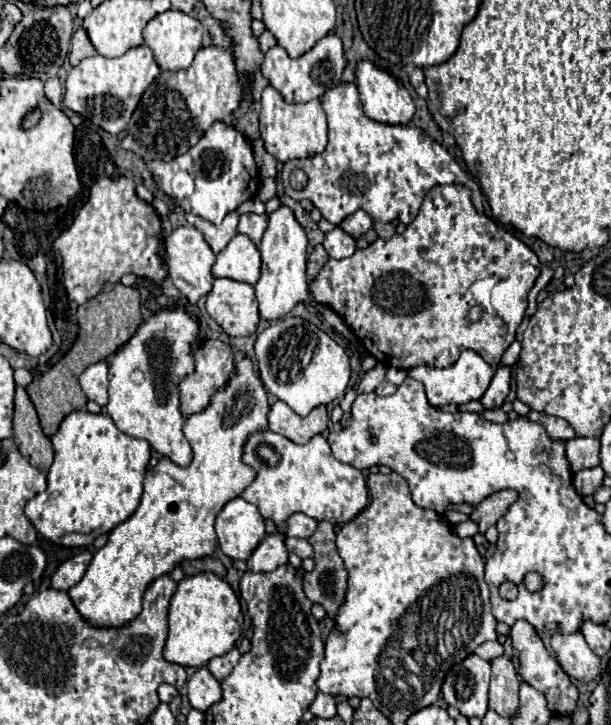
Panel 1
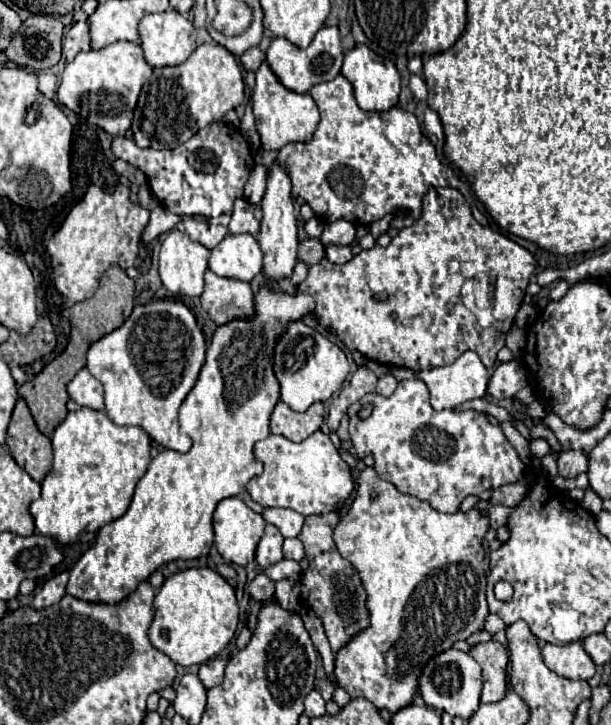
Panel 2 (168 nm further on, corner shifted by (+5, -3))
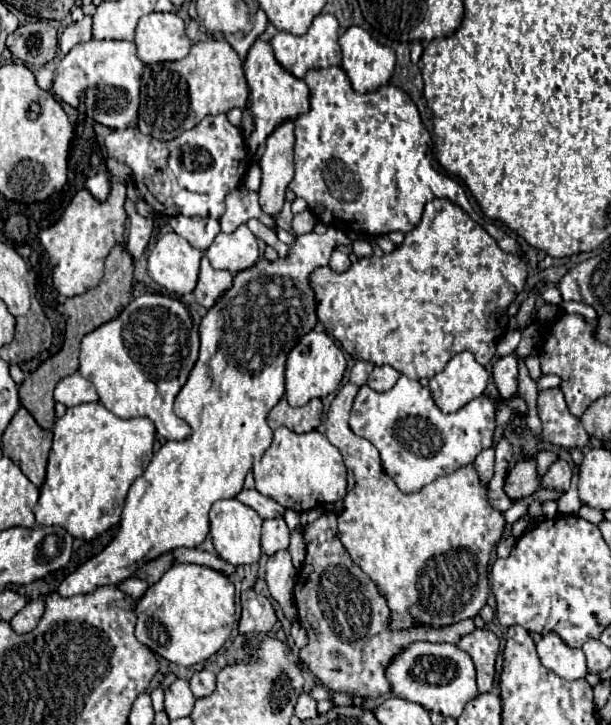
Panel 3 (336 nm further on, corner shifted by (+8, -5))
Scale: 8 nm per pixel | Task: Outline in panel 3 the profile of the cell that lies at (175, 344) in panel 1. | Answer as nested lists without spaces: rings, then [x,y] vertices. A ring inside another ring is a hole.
[[[147,293],[133,299],[119,317],[83,337],[79,373],[97,387],[99,401],[119,419],[149,417],[161,437],[183,441],[191,435],[191,429],[173,413],[173,399],[185,385],[197,353],[199,335],[193,333],[191,315],[185,305],[175,297]],[[127,327],[129,349],[123,339]]]

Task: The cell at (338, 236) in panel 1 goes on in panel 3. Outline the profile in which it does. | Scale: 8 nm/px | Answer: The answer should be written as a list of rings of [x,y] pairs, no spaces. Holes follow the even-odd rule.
[[[335,249],[335,253],[331,255],[331,261],[329,261],[329,267],[333,269],[333,271],[345,271],[347,267],[351,265],[351,261],[349,261],[349,257],[343,253],[343,251],[339,251],[339,249]]]

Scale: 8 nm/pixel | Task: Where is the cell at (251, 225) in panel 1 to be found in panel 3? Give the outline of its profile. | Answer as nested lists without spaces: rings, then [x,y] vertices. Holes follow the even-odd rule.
[[[245,187],[233,189],[227,195],[227,211],[221,217],[221,231],[223,233],[233,233],[239,225],[247,223],[251,217],[257,217],[259,221],[273,225],[273,221],[259,209],[259,201],[257,201],[257,193],[247,191]]]

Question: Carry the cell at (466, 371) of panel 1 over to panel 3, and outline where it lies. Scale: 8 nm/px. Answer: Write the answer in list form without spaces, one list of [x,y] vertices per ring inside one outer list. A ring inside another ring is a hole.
[[[463,351],[455,355],[441,373],[429,379],[429,389],[435,405],[443,413],[453,413],[479,397],[487,387],[487,379],[487,369],[479,365],[469,351]]]

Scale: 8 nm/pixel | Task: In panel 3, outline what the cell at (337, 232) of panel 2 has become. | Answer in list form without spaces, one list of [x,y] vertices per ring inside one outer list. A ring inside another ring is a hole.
[[[327,227],[325,233],[305,233],[297,237],[287,259],[277,259],[275,263],[263,259],[251,269],[235,275],[233,287],[223,293],[223,297],[219,297],[215,307],[207,311],[199,325],[201,351],[187,383],[175,397],[175,415],[191,425],[191,437],[185,441],[167,441],[153,455],[143,475],[139,475],[129,487],[115,537],[103,551],[93,555],[77,571],[63,579],[57,589],[61,597],[93,593],[103,585],[119,585],[135,575],[135,571],[145,563],[161,557],[163,553],[175,551],[179,547],[199,547],[205,541],[205,537],[209,535],[211,505],[219,499],[237,497],[243,489],[243,479],[251,469],[255,453],[261,453],[265,449],[263,437],[267,437],[267,445],[271,445],[273,431],[267,425],[267,415],[285,395],[283,371],[287,353],[293,349],[295,341],[299,341],[301,335],[309,333],[317,323],[309,273],[321,265],[327,265],[333,249],[347,243],[347,235],[333,227]]]

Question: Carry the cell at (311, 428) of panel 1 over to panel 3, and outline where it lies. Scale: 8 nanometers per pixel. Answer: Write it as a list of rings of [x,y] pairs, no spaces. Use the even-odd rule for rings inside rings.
[[[281,399],[269,413],[267,423],[275,431],[279,427],[287,427],[295,433],[307,433],[319,427],[323,415],[321,399],[311,399],[305,407],[291,407],[285,399]]]

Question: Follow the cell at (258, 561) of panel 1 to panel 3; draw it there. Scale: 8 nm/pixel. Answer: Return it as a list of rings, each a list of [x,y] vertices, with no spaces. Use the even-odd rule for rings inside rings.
[[[267,519],[263,523],[261,551],[265,555],[275,555],[281,549],[289,547],[289,529],[283,519]]]

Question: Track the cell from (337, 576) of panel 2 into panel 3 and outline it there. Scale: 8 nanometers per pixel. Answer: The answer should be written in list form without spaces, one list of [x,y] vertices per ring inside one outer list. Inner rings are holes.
[[[323,513],[317,521],[303,527],[307,557],[299,571],[293,595],[299,611],[299,623],[309,633],[309,643],[301,649],[299,657],[331,691],[371,699],[391,691],[385,671],[395,655],[399,655],[405,647],[415,641],[457,645],[463,635],[469,635],[475,629],[475,623],[473,619],[467,619],[447,629],[389,631],[385,627],[389,619],[387,603],[379,597],[379,593],[375,593],[373,581],[351,561],[349,553],[343,551],[341,555],[341,541],[335,529],[335,513]]]

